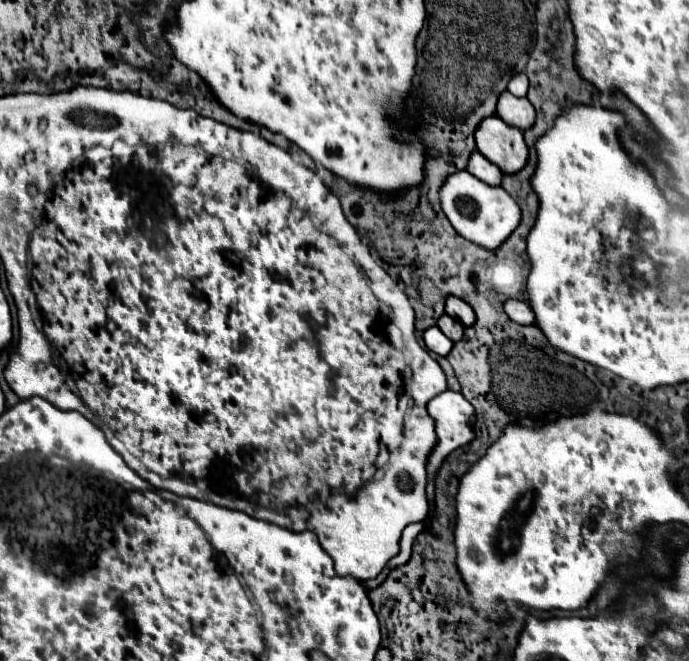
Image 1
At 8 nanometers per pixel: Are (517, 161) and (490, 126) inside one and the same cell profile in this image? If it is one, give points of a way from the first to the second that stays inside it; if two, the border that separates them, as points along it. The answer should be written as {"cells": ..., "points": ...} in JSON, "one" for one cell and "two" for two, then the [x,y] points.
{"cells":"one","points":[[504,145]]}

